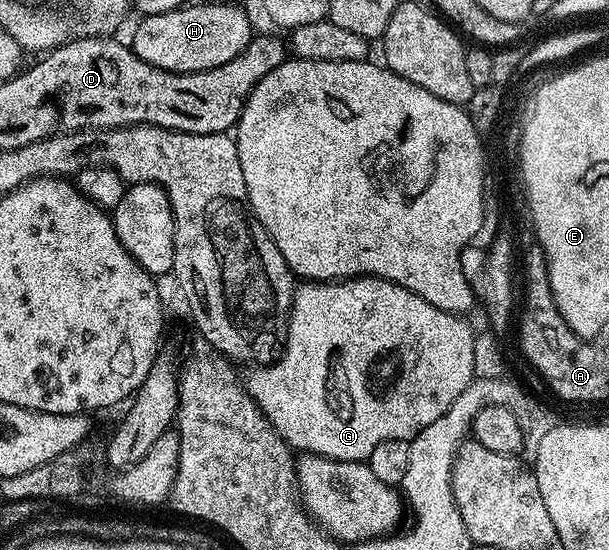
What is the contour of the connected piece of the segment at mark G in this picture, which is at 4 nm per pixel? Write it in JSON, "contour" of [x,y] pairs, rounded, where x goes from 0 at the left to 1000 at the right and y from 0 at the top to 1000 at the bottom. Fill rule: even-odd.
{"contour":[[[567,505],[555,513],[509,513],[494,511],[484,522],[479,536],[479,564],[473,571],[473,609],[466,615],[466,635],[458,651],[443,665],[430,665],[415,671],[414,682],[409,684],[407,695],[404,687],[404,707],[407,718],[420,729],[420,738],[433,751],[433,760],[443,764],[443,771],[463,793],[463,800],[471,804],[481,820],[498,822],[499,825],[521,825],[530,833],[552,836],[555,840],[603,840],[608,822],[614,822],[614,815],[621,815],[621,807],[634,807],[634,800],[660,800],[662,804],[675,804],[680,793],[686,793],[686,785],[693,785],[693,778],[700,778],[700,771],[713,771],[713,764],[719,764],[719,756],[726,756],[739,742],[739,735],[745,735],[745,727],[752,727],[752,720],[759,720],[759,713],[765,713],[765,705],[778,691],[778,629],[782,607],[778,600],[762,587],[764,580],[752,571],[739,567],[726,567],[726,560],[713,560],[713,553],[706,553],[700,545],[693,545],[693,538],[686,538],[680,531],[673,531],[667,524],[660,524],[645,513],[635,513],[632,505]]]}

